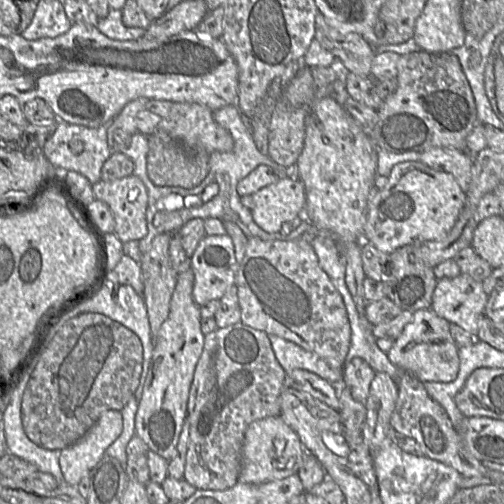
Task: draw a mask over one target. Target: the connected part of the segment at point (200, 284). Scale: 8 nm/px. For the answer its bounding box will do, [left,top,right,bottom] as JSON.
[190,235,238,306]

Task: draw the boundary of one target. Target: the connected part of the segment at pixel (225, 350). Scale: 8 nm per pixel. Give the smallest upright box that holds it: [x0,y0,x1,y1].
[183,322,286,491]

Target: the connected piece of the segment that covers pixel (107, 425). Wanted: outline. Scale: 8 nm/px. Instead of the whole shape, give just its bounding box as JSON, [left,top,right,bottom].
[59,411,123,486]

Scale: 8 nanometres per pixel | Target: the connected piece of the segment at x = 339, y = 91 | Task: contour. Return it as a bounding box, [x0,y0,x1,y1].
[311,59,351,105]

